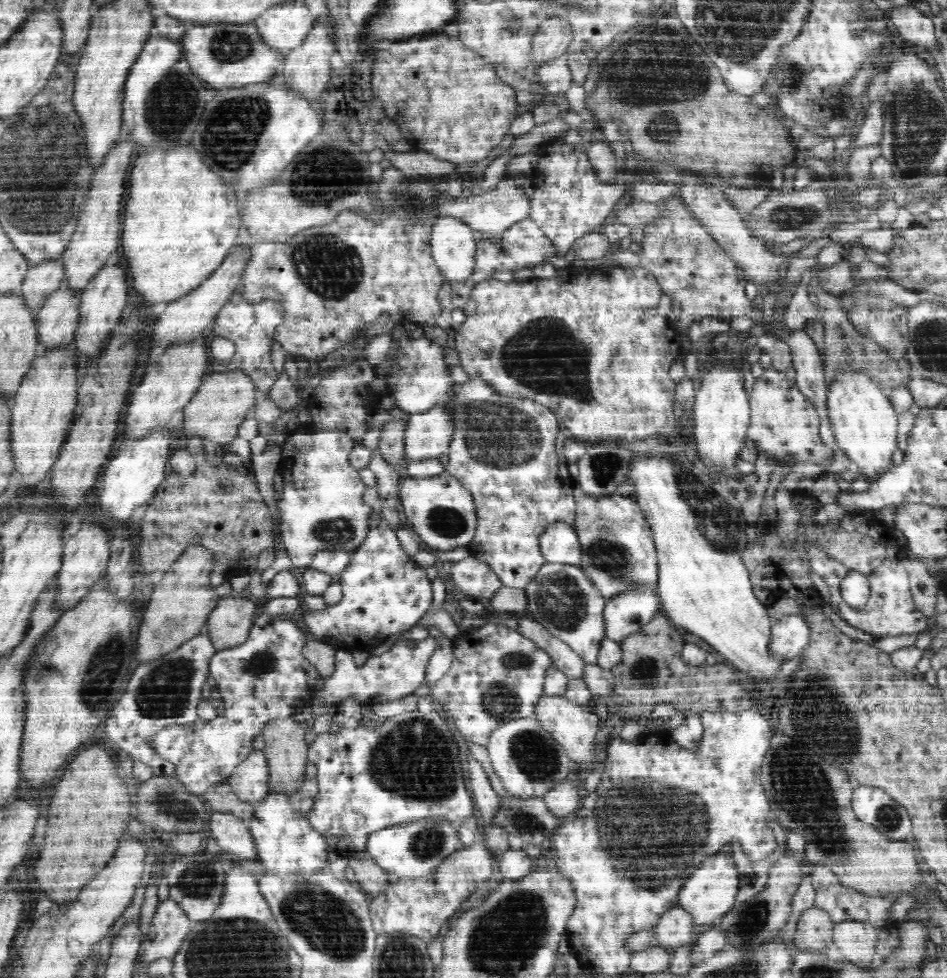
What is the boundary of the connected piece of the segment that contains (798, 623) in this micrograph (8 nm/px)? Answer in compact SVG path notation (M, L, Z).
M801 615L780 617L770 632L771 656L792 660L798 657L809 642L810 627Z

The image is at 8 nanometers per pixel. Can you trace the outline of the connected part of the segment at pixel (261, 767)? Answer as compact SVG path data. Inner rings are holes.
M253 749L226 780L238 798L259 803L269 793L269 766L266 752Z

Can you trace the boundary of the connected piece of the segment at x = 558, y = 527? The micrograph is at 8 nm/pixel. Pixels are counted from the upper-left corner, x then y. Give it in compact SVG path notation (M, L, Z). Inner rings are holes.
M565 523L550 524L539 538L538 550L546 563L578 566L583 555L574 526Z

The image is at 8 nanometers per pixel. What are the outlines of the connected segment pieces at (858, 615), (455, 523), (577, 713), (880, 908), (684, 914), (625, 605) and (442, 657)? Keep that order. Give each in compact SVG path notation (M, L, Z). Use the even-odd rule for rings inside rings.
M849 513L849 516L842 520L841 530L854 531L862 535L878 541L879 544L885 546L886 559L882 564L874 570L874 573L868 574L869 586L871 594L865 605L854 608L850 606L841 595L840 584L842 580L848 576L848 569L842 561L828 558L822 551L818 551L816 547L819 544L810 544L811 548L811 570L820 575L830 589L830 604L833 609L838 610L837 614L850 624L869 632L876 638L896 636L900 634L915 634L924 631L927 628L928 617L926 617L914 604L912 594L910 592L910 579L908 570L904 566L903 561L907 558L907 552L902 550L902 546L897 541L898 538L894 535L894 528L889 528L886 524L881 523L876 517L866 516L864 513ZM816 552L816 554L814 554Z
M447 470L438 476L431 477L404 476L403 482L400 484L399 495L402 510L408 518L408 522L412 524L414 532L420 535L424 544L429 546L433 552L448 552L458 548L458 546L466 546L472 542L477 530L476 503L474 503L472 493L466 489L461 480L454 478Z
M542 694L537 708L534 708L534 714L542 728L556 739L572 761L576 760L576 766L580 766L580 769L592 769L592 766L595 766L594 762L590 762L590 760L596 758L596 748L592 744L596 742L596 732L600 730L600 718L591 706L574 704L565 696Z
M815 865L814 871L809 877L815 888L814 907L826 910L832 917L834 924L847 920L857 920L870 923L877 931L882 930L882 928L897 927L888 921L890 920L888 912L892 910L892 904L896 902L896 895L890 893L883 897L874 897L855 891L842 885L838 875L832 874L832 871L824 865Z
M676 905L671 908L668 912L665 912L658 920L658 924L652 929L656 936L658 936L658 941L660 941L660 946L666 948L674 948L692 943L695 939L694 935L694 919L690 917L690 913Z
M657 589L630 590L608 599L603 611L605 636L621 643L660 611L661 600Z
M428 626L427 629L430 636L436 637L439 643L437 650L430 658L429 664L426 667L425 680L428 686L432 688L435 682L438 682L438 680L448 672L453 662L454 654L452 639L445 636L443 632L435 626Z

